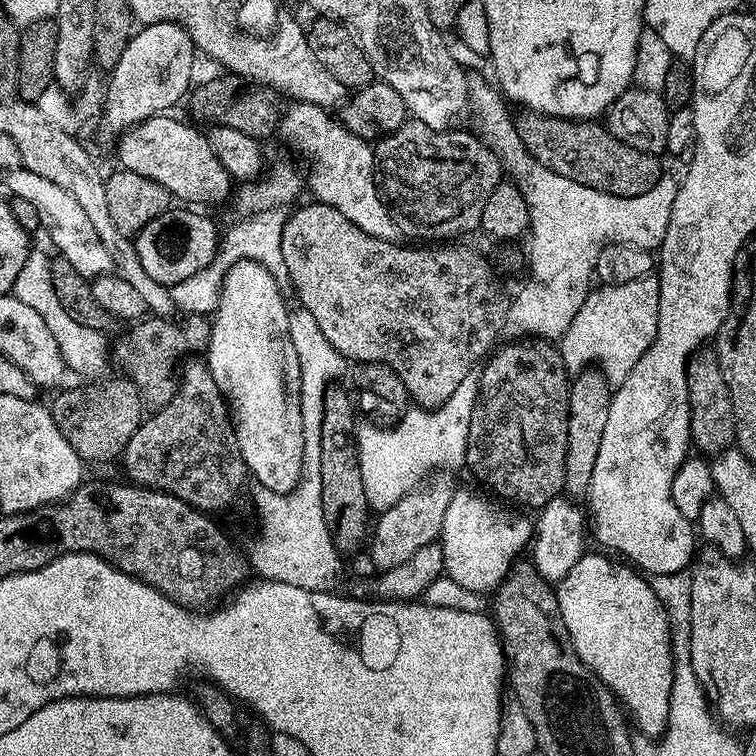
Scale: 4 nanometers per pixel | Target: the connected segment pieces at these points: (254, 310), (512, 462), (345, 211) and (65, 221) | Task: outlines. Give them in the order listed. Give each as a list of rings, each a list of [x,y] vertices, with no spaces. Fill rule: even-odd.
[[[240,260],[237,264],[231,265],[224,276],[224,289],[220,292],[220,304],[215,305],[212,321],[212,336],[206,349],[206,363],[218,390],[224,396],[232,417],[232,428],[236,431],[238,438],[238,450],[242,450],[244,465],[248,467],[251,479],[262,488],[268,488],[272,492],[292,492],[296,484],[304,474],[304,431],[302,430],[302,410],[300,409],[300,363],[294,342],[290,338],[288,329],[288,318],[290,308],[284,305],[284,296],[280,293],[281,281],[273,276],[272,271],[253,260]]]
[[[540,338],[514,341],[518,342],[500,350],[498,348],[481,367],[482,374],[479,373],[477,381],[479,392],[471,412],[470,430],[467,432],[464,464],[499,499],[538,510],[557,499],[564,489],[570,378],[559,349],[553,343]]]
[[[299,102],[283,113],[278,129],[290,147],[302,155],[308,156],[312,163],[312,177],[307,177],[306,184],[312,187],[317,201],[326,206],[334,206],[338,214],[354,222],[358,230],[366,230],[374,238],[399,241],[402,233],[388,205],[382,199],[376,179],[376,153],[373,145],[363,136],[356,135],[344,127],[339,119],[332,117],[331,111],[313,104]]]
[[[21,167],[9,171],[4,176],[4,184],[9,188],[9,193],[18,198],[26,198],[38,209],[38,218],[40,219],[41,229],[52,239],[52,244],[57,249],[55,250],[59,255],[66,258],[66,262],[70,262],[70,266],[74,266],[74,270],[78,270],[81,278],[95,278],[98,276],[109,275],[113,271],[114,265],[112,263],[112,255],[110,250],[102,244],[98,233],[94,230],[93,223],[90,222],[89,215],[82,210],[82,205],[77,201],[69,190],[64,190],[62,186],[58,186],[55,182],[50,182],[50,179],[32,173],[30,170]]]

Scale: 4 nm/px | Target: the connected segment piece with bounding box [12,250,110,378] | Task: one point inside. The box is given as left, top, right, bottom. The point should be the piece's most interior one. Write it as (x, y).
(83, 351)

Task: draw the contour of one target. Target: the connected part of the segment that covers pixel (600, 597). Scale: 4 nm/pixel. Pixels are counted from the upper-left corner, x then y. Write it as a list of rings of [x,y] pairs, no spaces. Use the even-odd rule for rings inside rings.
[[[584,555],[581,560],[574,562],[570,574],[566,574],[566,578],[562,578],[555,585],[562,622],[566,622],[566,630],[578,658],[582,658],[586,667],[611,690],[612,695],[627,709],[630,716],[632,711],[637,726],[648,738],[656,738],[663,733],[664,726],[668,723],[674,663],[672,625],[668,622],[668,611],[654,594],[651,583],[635,567],[608,556]]]

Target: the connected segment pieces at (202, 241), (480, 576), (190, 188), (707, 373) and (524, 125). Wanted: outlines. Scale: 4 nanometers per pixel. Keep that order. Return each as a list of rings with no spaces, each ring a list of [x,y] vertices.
[[[180,206],[177,212],[163,212],[158,218],[151,220],[141,232],[136,233],[136,257],[142,270],[146,270],[146,274],[150,274],[154,282],[165,286],[180,284],[186,278],[204,274],[211,266],[212,259],[215,256],[217,259],[218,249],[222,244],[221,233],[216,233],[215,222],[200,212],[203,211]]]
[[[453,491],[450,506],[446,506],[446,514],[442,518],[438,541],[444,556],[444,575],[466,590],[479,594],[495,593],[509,579],[512,563],[523,552],[525,555],[534,535],[531,519],[527,520],[516,512],[507,512],[503,503],[489,499],[476,492]]]
[[[172,114],[151,116],[140,124],[128,129],[119,137],[120,164],[119,167],[125,172],[142,174],[142,178],[150,178],[158,182],[173,197],[176,196],[188,206],[204,206],[200,204],[220,204],[224,199],[231,197],[234,192],[234,181],[231,173],[227,172],[214,154],[214,150],[208,144],[207,135],[203,131],[191,128],[180,120],[175,120]]]
[[[702,347],[688,359],[688,401],[690,430],[695,451],[697,448],[700,451],[697,453],[712,458],[733,447],[736,439],[734,406],[730,402],[730,390],[726,386],[726,378],[722,378],[715,347]]]
[[[525,111],[523,115],[515,125],[524,149],[542,166],[571,181],[608,194],[636,196],[646,193],[661,178],[659,155],[626,146],[626,142],[614,138],[603,123],[564,120],[561,116],[543,116],[540,112]]]

